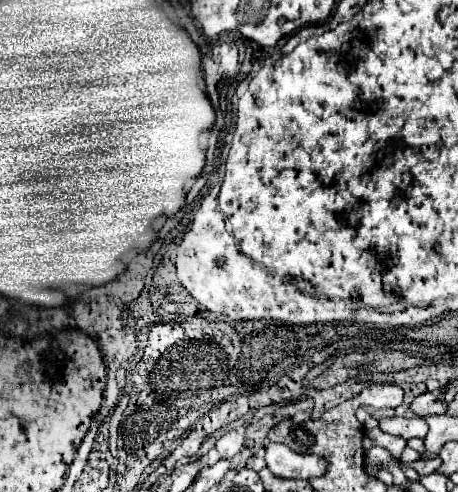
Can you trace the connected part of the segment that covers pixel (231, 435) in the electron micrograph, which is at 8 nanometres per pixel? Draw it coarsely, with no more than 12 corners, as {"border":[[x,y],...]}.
{"border":[[236,430],[216,442],[220,458],[230,460],[240,452],[244,436]]}

